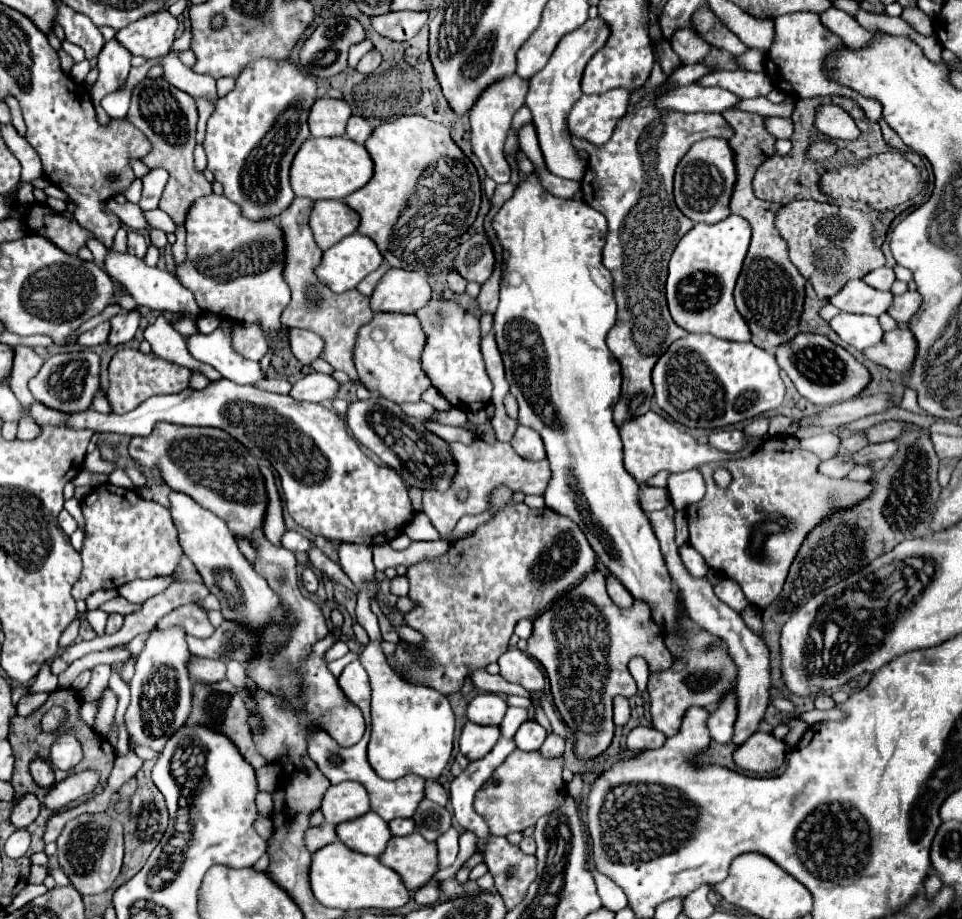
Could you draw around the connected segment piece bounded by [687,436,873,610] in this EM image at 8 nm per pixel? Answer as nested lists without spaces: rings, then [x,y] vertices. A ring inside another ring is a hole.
[[[779,436],[779,438],[775,438],[773,442],[771,442],[771,438],[769,438],[769,446],[761,446],[759,450],[755,450],[755,452],[753,452],[751,456],[747,456],[747,458],[739,458],[739,460],[721,460],[721,462],[709,462],[709,464],[697,466],[697,470],[703,474],[703,478],[705,478],[705,482],[707,482],[707,494],[705,494],[705,498],[703,498],[701,502],[695,502],[695,504],[689,504],[689,506],[687,506],[689,544],[705,558],[705,562],[707,562],[709,568],[713,568],[715,572],[719,572],[723,578],[735,580],[735,582],[741,586],[741,590],[743,590],[745,598],[749,600],[749,604],[755,606],[755,608],[765,610],[765,608],[781,594],[783,584],[785,584],[785,578],[787,578],[787,574],[789,574],[789,566],[793,564],[793,558],[797,556],[797,552],[799,552],[801,544],[805,542],[807,534],[809,534],[815,526],[819,526],[825,518],[829,518],[829,516],[835,514],[835,512],[849,510],[849,508],[857,506],[859,502],[863,502],[865,498],[869,498],[869,494],[873,492],[873,482],[853,482],[853,480],[847,480],[847,478],[829,478],[829,476],[823,476],[823,474],[819,472],[819,464],[821,464],[821,460],[819,460],[813,452],[807,452],[807,450],[799,448],[799,444],[797,444],[797,440],[795,440],[793,436]],[[715,468],[727,468],[727,470],[733,474],[733,482],[731,482],[731,486],[729,486],[727,490],[721,490],[721,488],[715,486],[713,476],[711,476]]]

